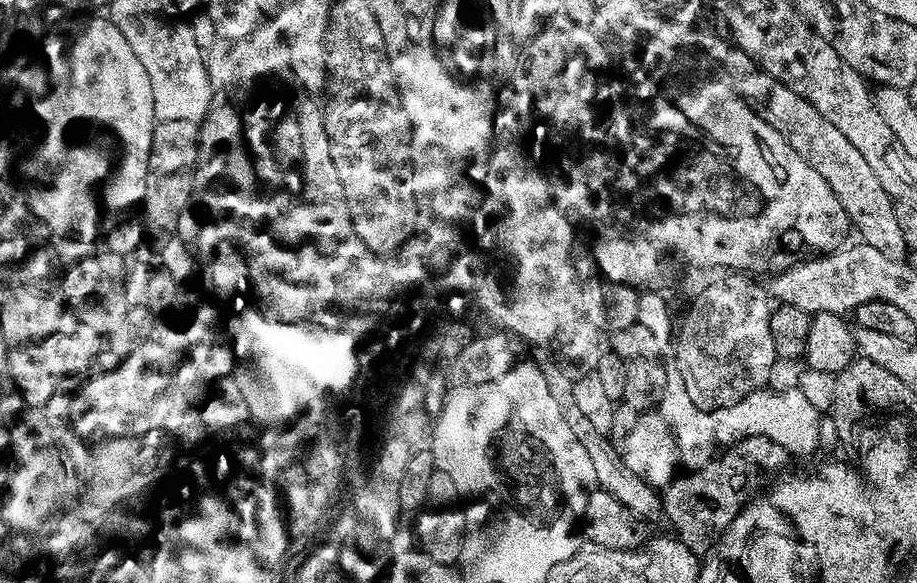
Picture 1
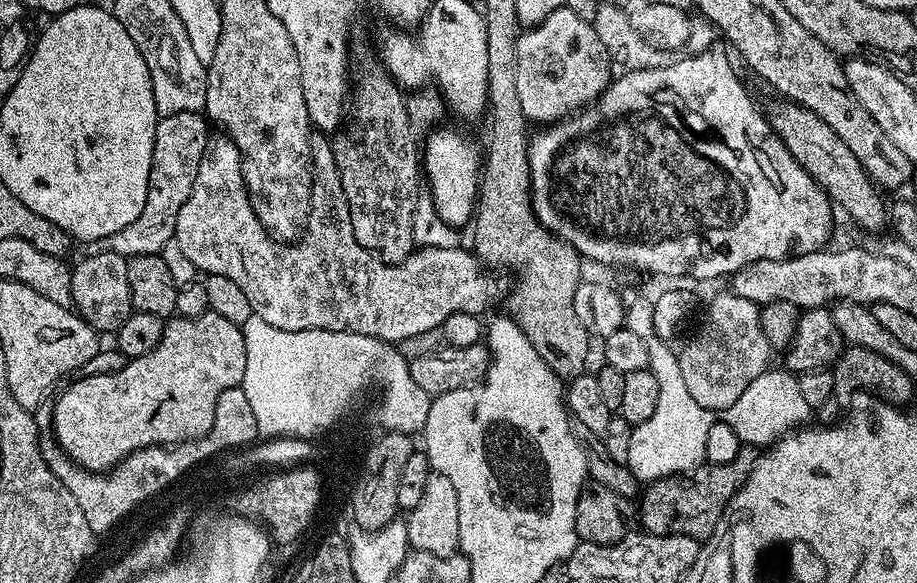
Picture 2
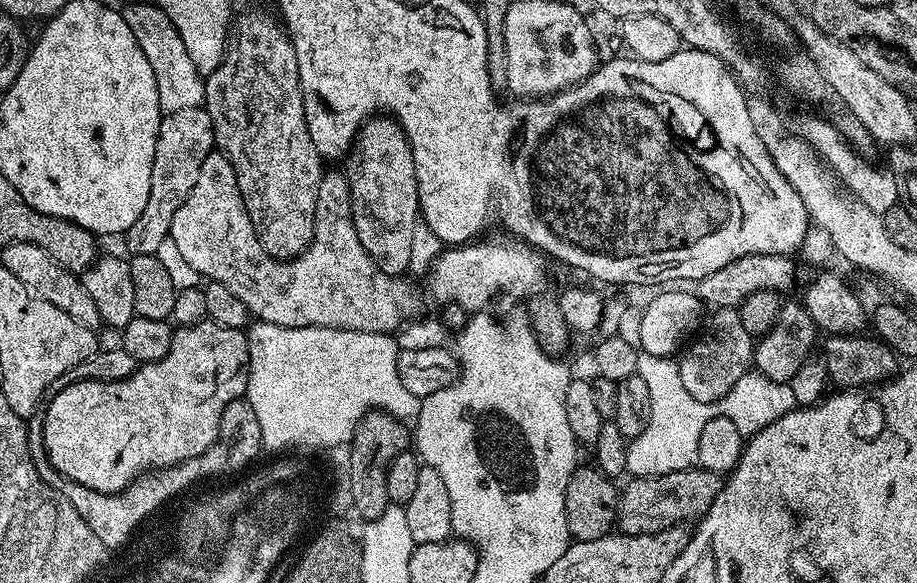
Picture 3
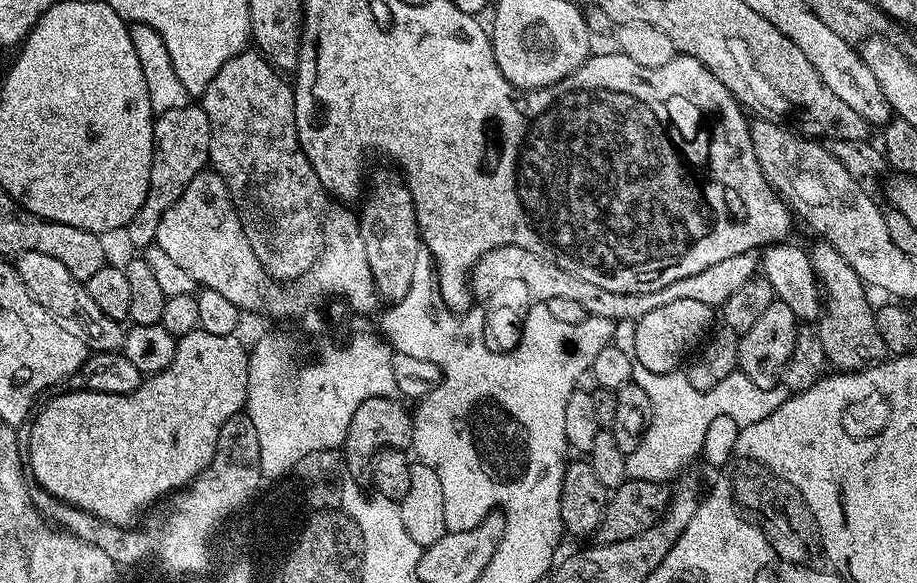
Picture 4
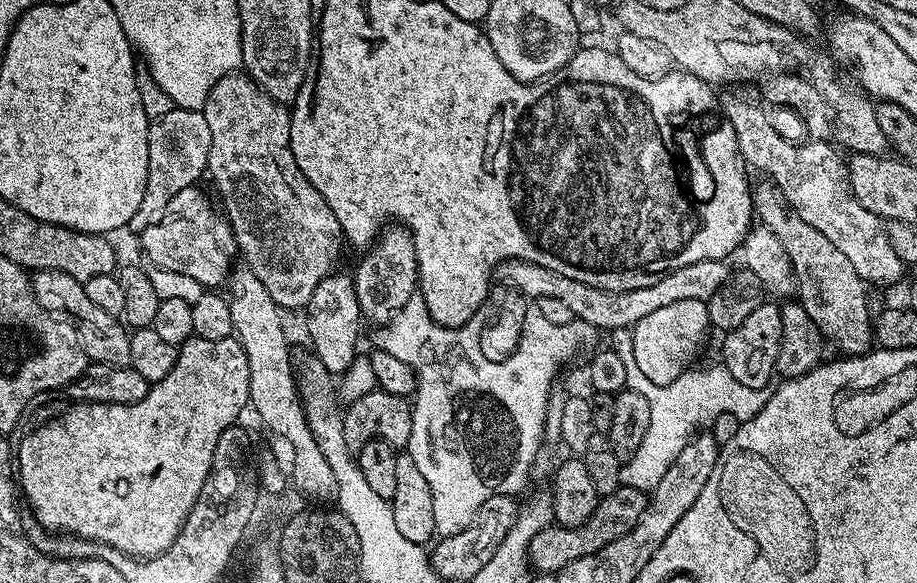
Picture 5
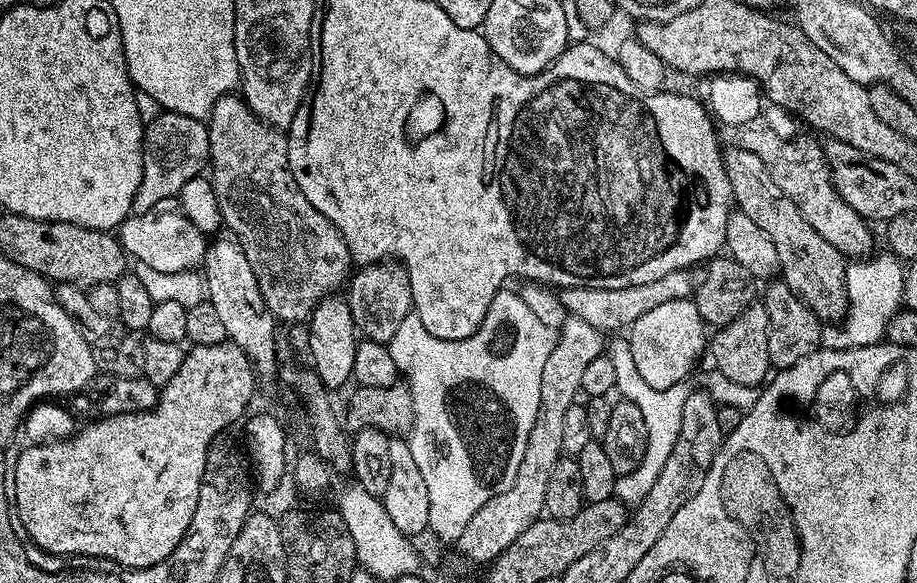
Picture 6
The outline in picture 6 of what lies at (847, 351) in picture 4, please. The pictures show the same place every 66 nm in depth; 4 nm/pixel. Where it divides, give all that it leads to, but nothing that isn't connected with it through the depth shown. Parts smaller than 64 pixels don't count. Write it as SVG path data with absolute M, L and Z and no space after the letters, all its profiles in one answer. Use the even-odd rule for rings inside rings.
M728 146L723 149L724 169L730 178L732 199L735 207L750 218L754 218L754 226L762 226L766 234L770 234L770 242L774 242L774 250L778 250L780 263L779 275L790 290L800 293L800 297L814 310L814 314L822 322L840 322L848 314L848 290L846 288L846 257L798 210L798 206L770 178L762 158L758 154L747 152L744 148Z

